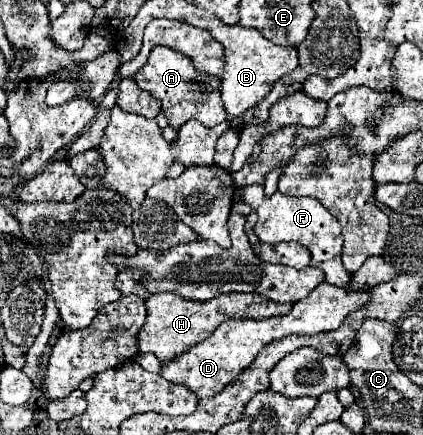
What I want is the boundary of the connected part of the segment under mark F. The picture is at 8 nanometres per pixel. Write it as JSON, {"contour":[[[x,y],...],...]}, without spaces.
{"contour":[[[247,185],[247,187],[237,187],[237,193],[241,193],[241,199],[251,205],[251,209],[257,213],[259,221],[255,225],[255,233],[259,241],[263,243],[281,243],[281,241],[297,241],[305,245],[311,253],[311,267],[317,267],[325,273],[325,281],[337,287],[343,287],[349,283],[351,275],[347,269],[343,269],[341,263],[341,247],[343,247],[343,237],[341,237],[341,225],[339,221],[325,209],[317,199],[313,197],[289,197],[283,193],[275,193],[273,197],[263,195],[261,185]]]}

